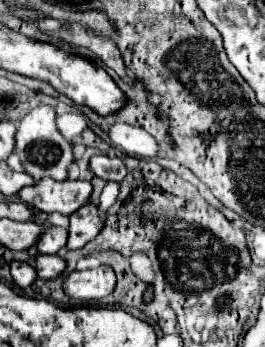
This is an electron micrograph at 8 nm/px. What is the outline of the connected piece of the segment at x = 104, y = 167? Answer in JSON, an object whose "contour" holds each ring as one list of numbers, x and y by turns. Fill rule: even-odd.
{"contour":[[93,156,91,158,91,170,101,178,101,180,113,180,113,182,121,182,127,176,127,168,123,164,121,158,117,156]]}

